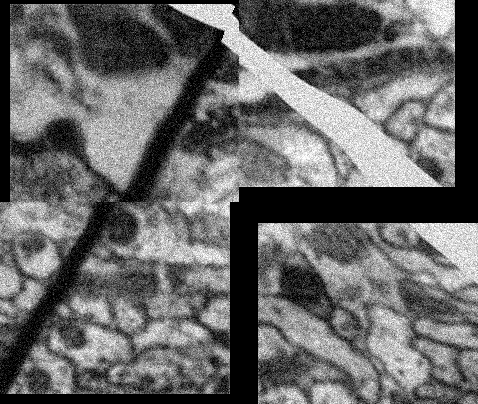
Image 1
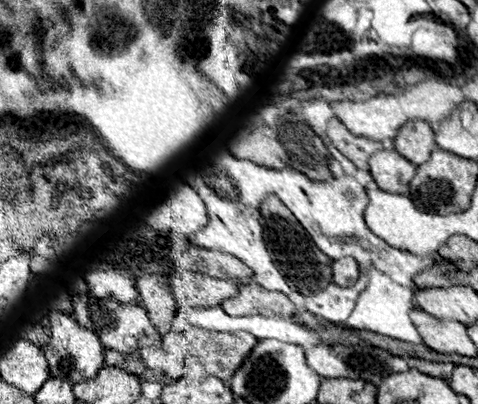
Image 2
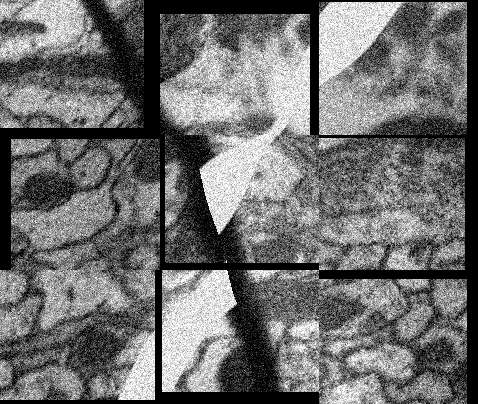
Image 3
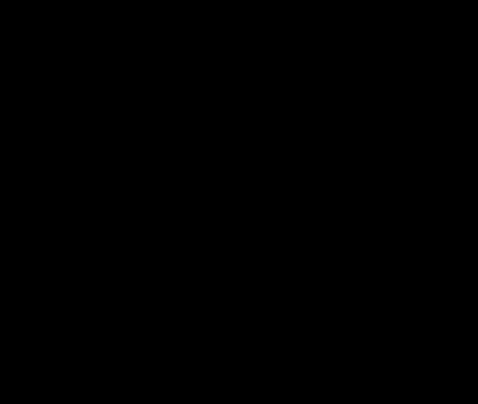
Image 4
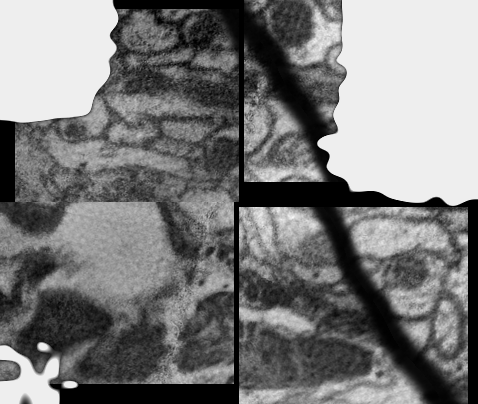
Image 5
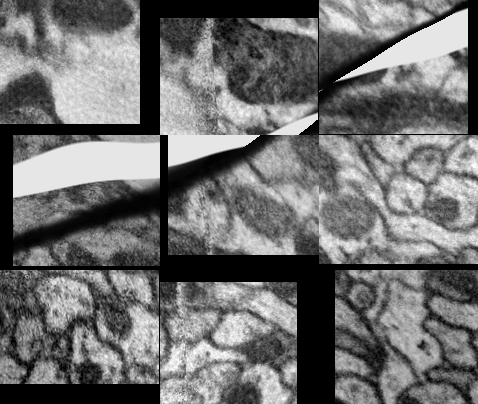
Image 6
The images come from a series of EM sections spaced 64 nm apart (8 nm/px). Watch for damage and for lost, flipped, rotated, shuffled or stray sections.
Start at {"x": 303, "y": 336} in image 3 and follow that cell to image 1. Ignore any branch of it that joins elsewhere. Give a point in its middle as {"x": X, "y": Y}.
{"x": 96, "y": 310}

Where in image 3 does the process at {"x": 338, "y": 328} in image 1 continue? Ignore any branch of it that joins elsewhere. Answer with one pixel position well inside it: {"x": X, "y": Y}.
{"x": 145, "y": 261}

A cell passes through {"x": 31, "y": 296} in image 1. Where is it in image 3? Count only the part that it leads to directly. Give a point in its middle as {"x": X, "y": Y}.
{"x": 407, "y": 327}

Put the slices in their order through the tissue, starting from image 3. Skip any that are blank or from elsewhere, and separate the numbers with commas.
3, 2, 5, 6, 1

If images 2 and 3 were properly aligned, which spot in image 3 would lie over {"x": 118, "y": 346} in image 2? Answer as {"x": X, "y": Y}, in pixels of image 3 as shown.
{"x": 316, "y": 377}

